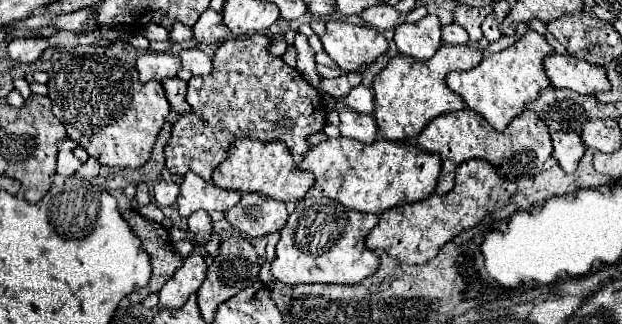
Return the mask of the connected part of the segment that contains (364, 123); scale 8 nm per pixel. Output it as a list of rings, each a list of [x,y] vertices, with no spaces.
[[[335,104],[335,110],[339,112],[339,118],[341,118],[341,124],[339,124],[341,136],[355,138],[363,144],[373,144],[375,142],[377,124],[375,124],[373,116],[359,114],[359,112],[353,112],[353,110],[343,110],[337,104]]]

